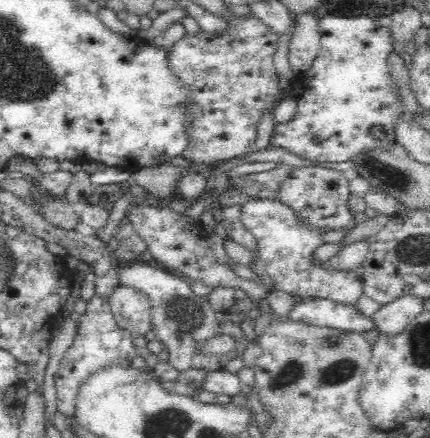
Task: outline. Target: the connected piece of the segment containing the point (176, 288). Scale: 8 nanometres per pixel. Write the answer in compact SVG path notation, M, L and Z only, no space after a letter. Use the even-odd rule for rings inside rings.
M135 260L125 263L116 263L119 286L134 287L147 294L152 305L152 330L155 338L162 341L168 348L168 362L176 370L188 370L189 368L202 368L202 370L220 370L231 360L240 357L248 347L250 339L243 334L239 324L232 322L228 314L217 312L212 308L209 299L200 298L192 292L190 282L181 276L171 273L166 268L155 268L146 262ZM220 334L233 338L233 349L227 353L206 353L198 349L210 338L216 338Z

